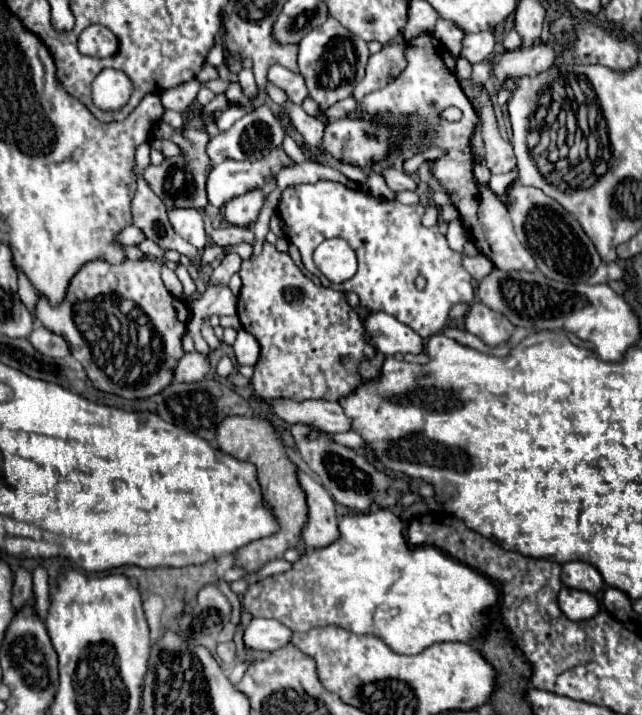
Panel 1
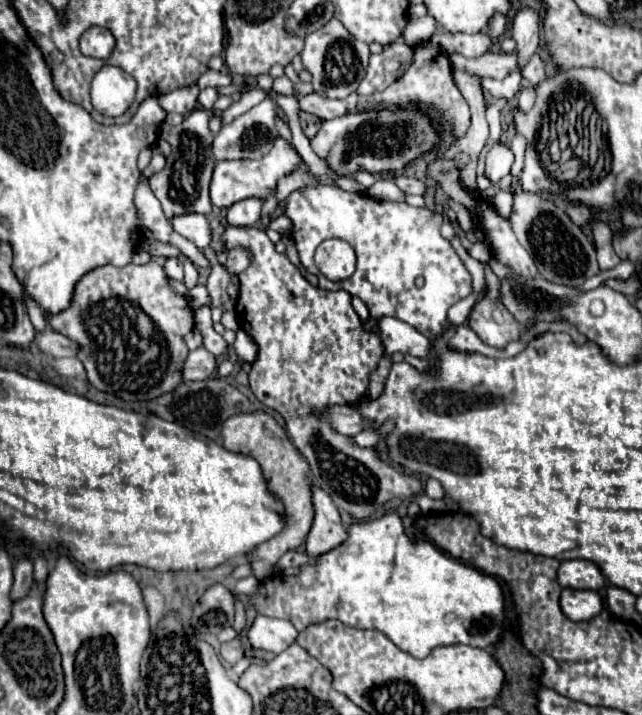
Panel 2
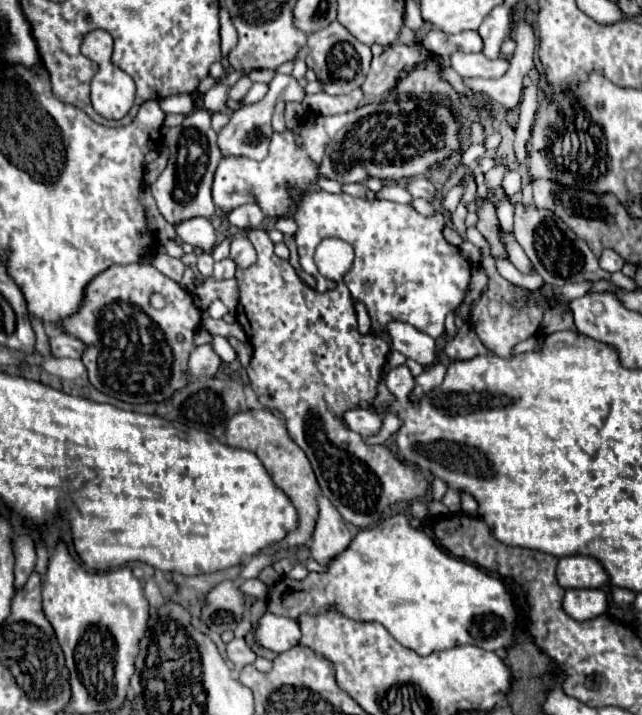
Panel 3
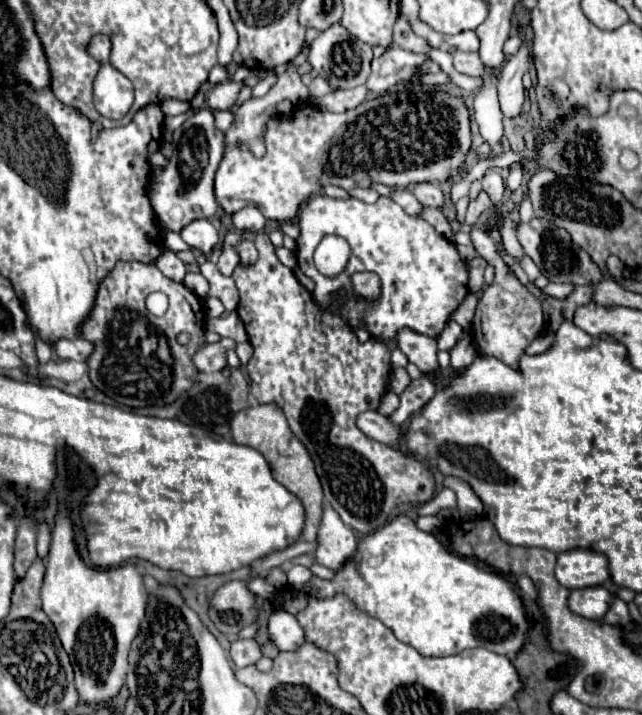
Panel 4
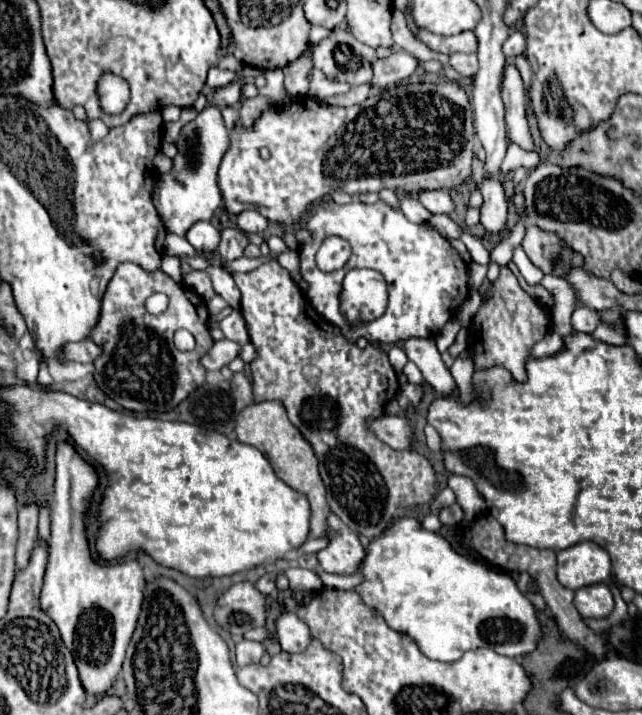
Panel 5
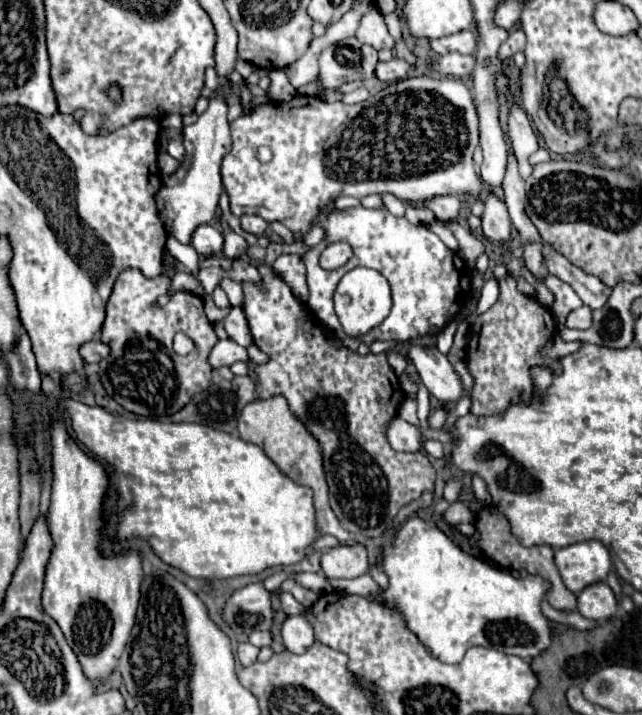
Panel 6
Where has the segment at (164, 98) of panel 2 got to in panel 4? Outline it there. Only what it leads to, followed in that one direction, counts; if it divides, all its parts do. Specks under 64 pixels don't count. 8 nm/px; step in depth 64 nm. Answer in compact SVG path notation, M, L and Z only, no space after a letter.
M164 100L160 104L160 108L166 116L176 116L176 114L184 114L190 108L190 102L186 102L186 100Z

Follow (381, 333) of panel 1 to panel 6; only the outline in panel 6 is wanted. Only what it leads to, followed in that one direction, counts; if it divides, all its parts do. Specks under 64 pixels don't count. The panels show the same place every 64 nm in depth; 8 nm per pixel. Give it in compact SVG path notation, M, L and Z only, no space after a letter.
M410 344L408 358L416 364L420 378L432 396L436 396L444 404L460 400L464 388L452 364L446 360L444 354L438 352L438 348Z

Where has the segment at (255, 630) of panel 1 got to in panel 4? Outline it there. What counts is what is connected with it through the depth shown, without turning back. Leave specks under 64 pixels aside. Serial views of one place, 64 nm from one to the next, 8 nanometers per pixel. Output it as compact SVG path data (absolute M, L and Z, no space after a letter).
M278 610L268 618L268 638L278 650L296 650L304 644L304 630L300 628L296 616Z

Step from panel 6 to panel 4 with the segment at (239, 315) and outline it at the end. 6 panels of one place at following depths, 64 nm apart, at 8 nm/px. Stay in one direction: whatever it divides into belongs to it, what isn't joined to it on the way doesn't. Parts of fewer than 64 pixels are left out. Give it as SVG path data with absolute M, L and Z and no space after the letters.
M232 311L224 318L206 318L206 330L218 332L222 338L231 338L235 342L246 342L248 335L237 312Z

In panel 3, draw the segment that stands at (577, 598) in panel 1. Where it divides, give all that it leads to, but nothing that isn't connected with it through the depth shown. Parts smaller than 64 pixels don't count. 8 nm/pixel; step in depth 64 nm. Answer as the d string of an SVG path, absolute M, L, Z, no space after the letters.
M566 590L562 606L574 620L590 620L606 612L608 598L604 590Z

